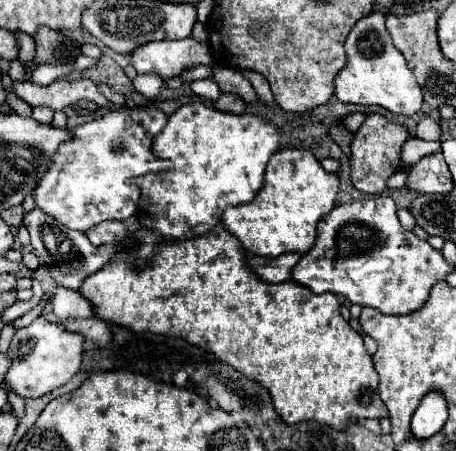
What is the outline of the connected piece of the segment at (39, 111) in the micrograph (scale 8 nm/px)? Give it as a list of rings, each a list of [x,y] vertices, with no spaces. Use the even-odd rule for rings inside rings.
[[[39,105],[39,107],[33,107],[33,119],[41,121],[41,123],[51,123],[53,119],[53,109],[47,107],[47,105]]]

